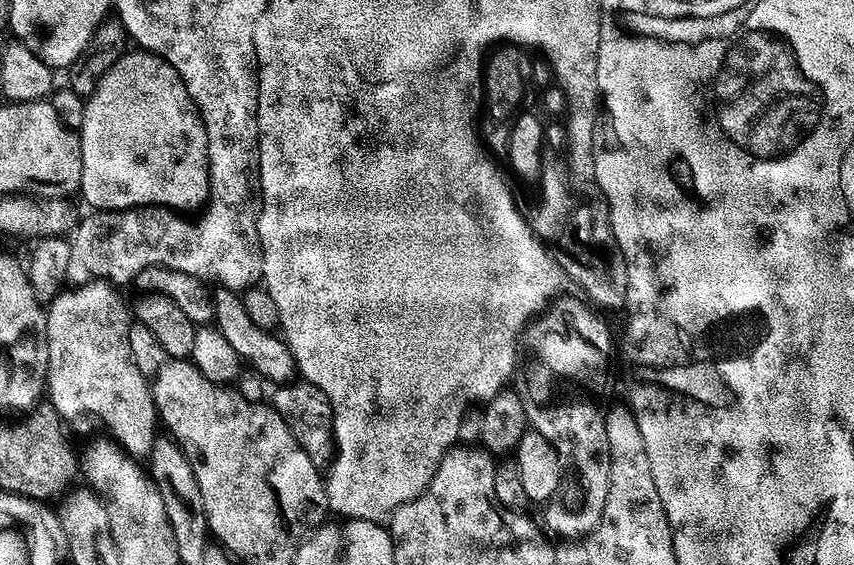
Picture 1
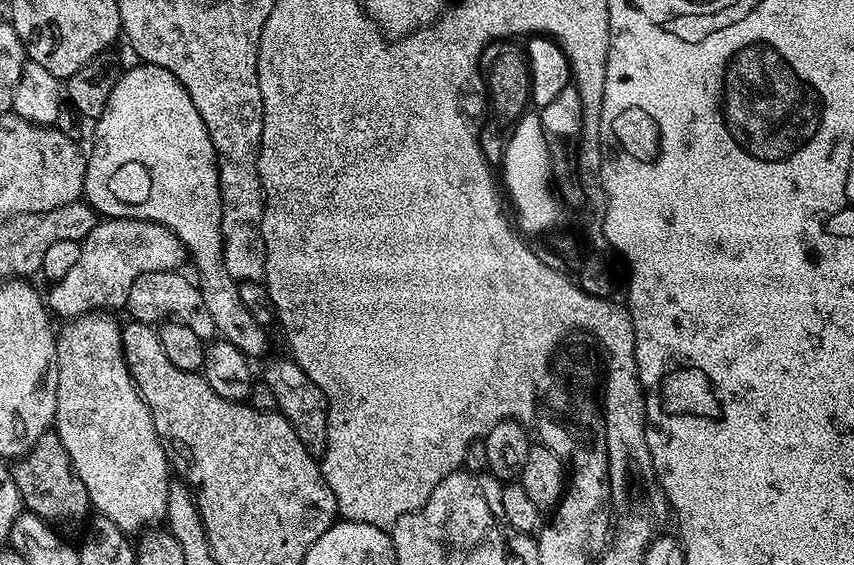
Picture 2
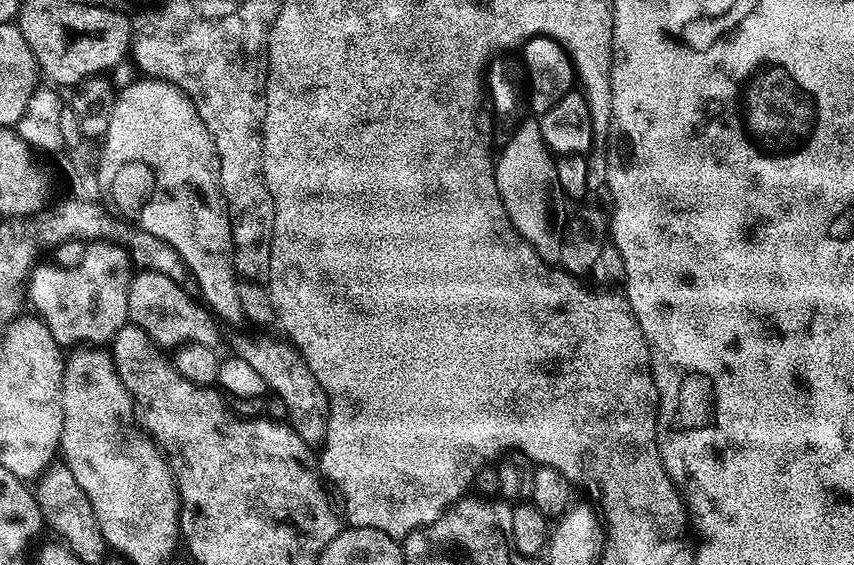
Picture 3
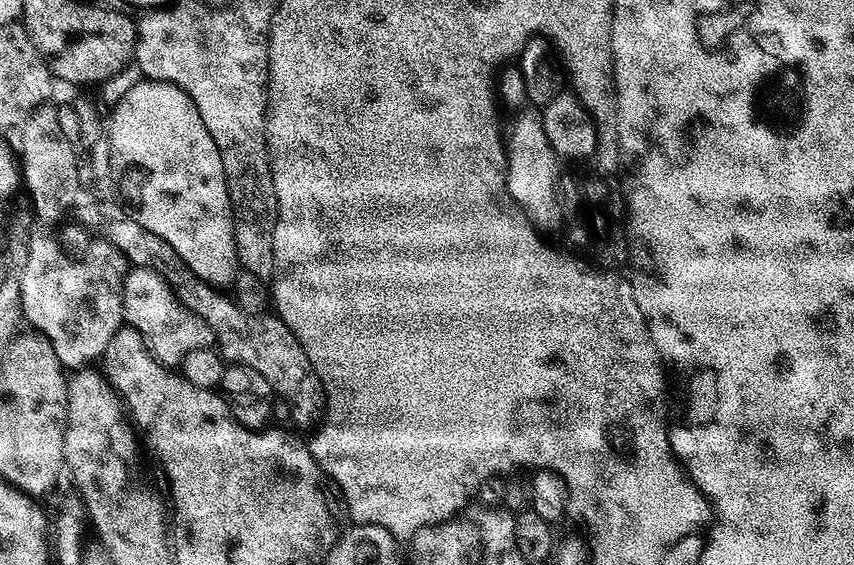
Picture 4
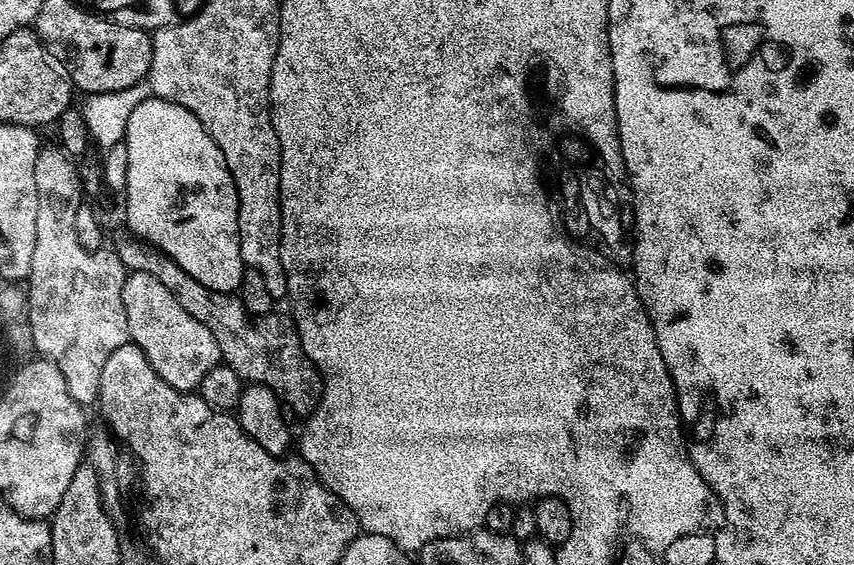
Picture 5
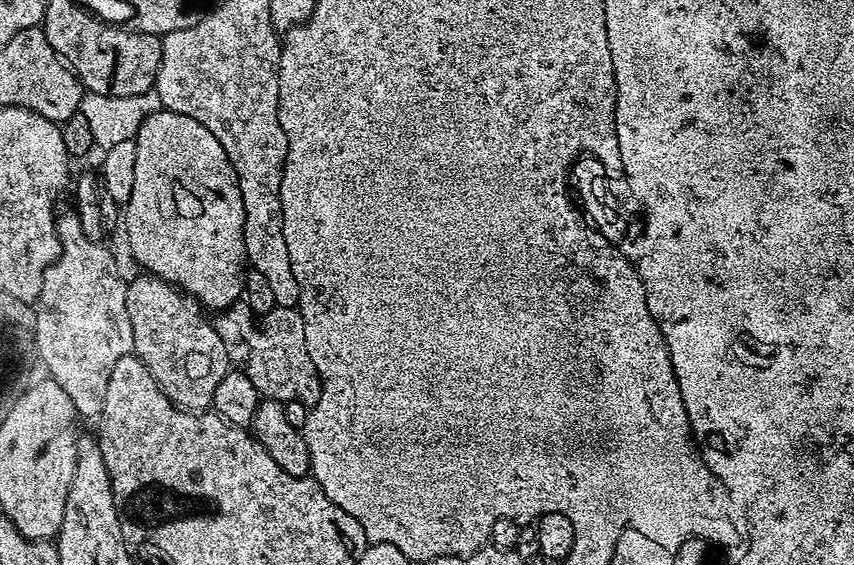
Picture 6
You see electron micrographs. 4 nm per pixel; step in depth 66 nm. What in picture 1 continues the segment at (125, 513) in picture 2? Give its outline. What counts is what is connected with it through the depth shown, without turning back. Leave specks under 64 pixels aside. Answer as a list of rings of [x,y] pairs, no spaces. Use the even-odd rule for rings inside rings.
[[[89,282],[81,286],[73,287],[73,289],[73,292],[68,292],[69,290],[61,291],[58,296],[53,298],[51,303],[47,305],[46,315],[44,317],[44,339],[42,344],[46,349],[46,392],[49,397],[52,395],[52,397],[50,397],[50,403],[64,422],[76,420],[79,416],[93,416],[94,419],[101,420],[101,422],[104,423],[105,430],[109,432],[107,435],[111,437],[128,456],[132,458],[141,458],[140,456],[147,457],[152,451],[152,441],[157,439],[158,436],[158,417],[149,381],[138,370],[138,366],[134,363],[132,355],[130,354],[130,334],[128,333],[130,327],[129,305],[127,308],[127,306],[124,305],[123,298],[116,293],[119,291],[106,282]]]

